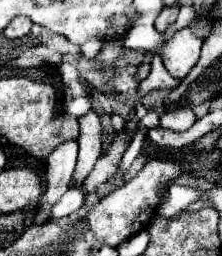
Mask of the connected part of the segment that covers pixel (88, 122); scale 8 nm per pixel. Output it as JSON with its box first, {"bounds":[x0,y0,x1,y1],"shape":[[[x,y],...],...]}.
{"bounds":[73,111,103,181],"shape":[[[89,111],[85,113],[83,117],[79,117],[79,161],[77,161],[77,167],[75,167],[75,173],[73,173],[73,181],[83,181],[95,161],[101,157],[101,151],[103,151],[103,141],[101,141],[101,121],[99,121],[99,115],[95,111]]]}

